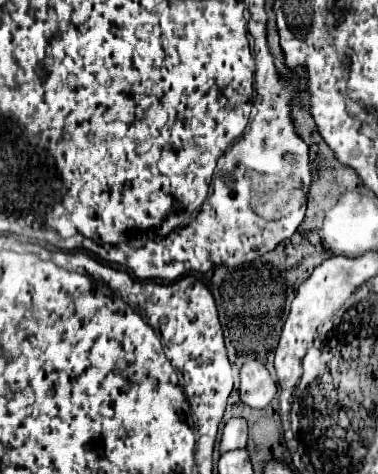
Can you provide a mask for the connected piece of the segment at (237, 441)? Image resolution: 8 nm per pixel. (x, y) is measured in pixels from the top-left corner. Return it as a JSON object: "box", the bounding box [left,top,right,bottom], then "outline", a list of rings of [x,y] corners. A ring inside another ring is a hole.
{"box":[220,417,248,453],"outline":[[[232,417],[232,419],[224,425],[220,451],[226,453],[226,451],[230,451],[230,449],[246,447],[246,441],[248,441],[248,423],[246,423],[246,419],[244,419],[244,417]]]}

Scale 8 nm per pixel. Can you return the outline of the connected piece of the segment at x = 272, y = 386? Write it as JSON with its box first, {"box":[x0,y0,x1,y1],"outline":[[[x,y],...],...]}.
{"box":[240,361,276,409],"outline":[[[248,361],[240,369],[240,399],[254,407],[264,409],[276,395],[276,383],[260,361]]]}

